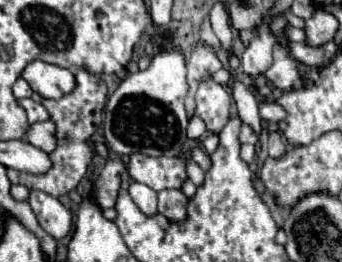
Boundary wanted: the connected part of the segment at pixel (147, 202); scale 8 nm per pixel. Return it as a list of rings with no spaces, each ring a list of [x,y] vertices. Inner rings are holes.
[[[133,182],[129,186],[129,194],[131,198],[135,200],[135,204],[139,206],[139,210],[147,216],[155,216],[157,214],[157,192],[147,188],[145,184],[139,184],[139,182]]]

